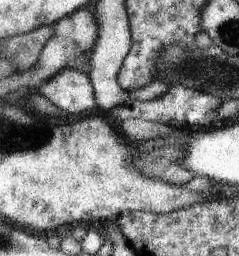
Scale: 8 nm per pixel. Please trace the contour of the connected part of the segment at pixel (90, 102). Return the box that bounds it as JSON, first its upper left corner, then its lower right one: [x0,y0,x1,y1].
[38,67,102,114]

